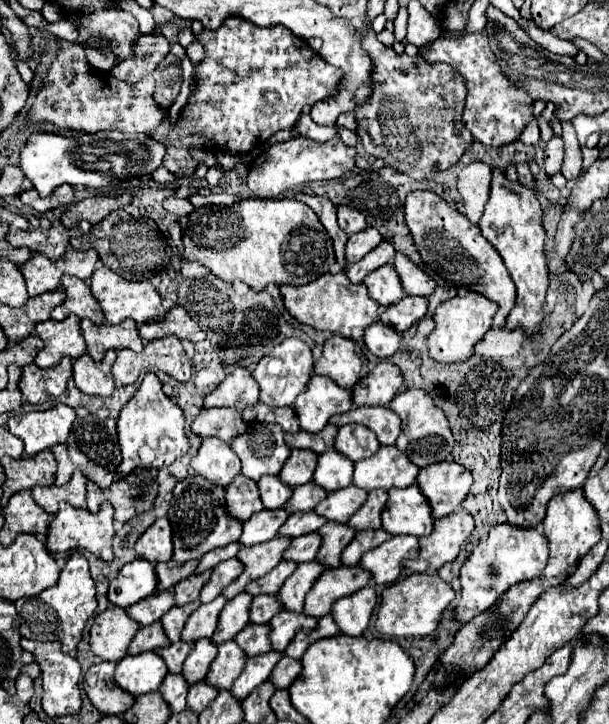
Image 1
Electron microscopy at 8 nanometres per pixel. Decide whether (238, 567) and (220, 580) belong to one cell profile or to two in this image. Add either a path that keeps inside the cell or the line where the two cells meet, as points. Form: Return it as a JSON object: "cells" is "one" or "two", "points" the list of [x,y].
{"cells":"one","points":[[229,574]]}

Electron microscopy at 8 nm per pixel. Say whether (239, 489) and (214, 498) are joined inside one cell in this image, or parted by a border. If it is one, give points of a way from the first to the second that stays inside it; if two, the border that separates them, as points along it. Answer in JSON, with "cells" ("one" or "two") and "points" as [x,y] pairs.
{"cells":"two","points":[[226,487],[225,501],[227,502],[228,512],[234,518],[240,519],[243,523]]}

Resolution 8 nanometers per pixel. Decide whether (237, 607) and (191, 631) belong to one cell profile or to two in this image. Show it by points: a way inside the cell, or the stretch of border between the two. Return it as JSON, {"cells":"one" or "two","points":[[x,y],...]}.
{"cells":"two","points":[[211,638],[216,631],[220,612],[224,609],[228,600]]}

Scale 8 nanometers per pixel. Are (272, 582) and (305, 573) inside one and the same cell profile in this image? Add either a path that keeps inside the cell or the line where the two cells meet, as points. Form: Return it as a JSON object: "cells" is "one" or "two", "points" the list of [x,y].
{"cells":"two","points":[[277,593],[280,591],[280,588],[282,588],[282,586],[284,585],[284,582],[289,577],[291,577],[291,575],[296,571],[298,564]]}

